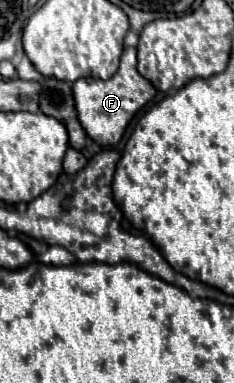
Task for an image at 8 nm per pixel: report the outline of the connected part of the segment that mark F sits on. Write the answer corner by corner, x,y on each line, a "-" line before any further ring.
125,47
121,55
121,65
117,73
109,81
83,77
73,83
73,95
75,95
75,109
79,115
79,121
83,123
83,129
87,135
97,141
99,145
115,145
123,137
123,131
131,117
155,97
155,87
151,81
139,75
137,71
137,49

